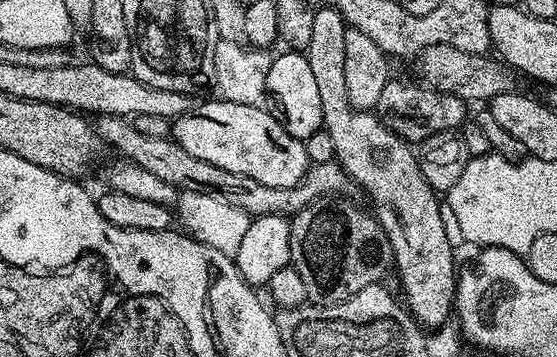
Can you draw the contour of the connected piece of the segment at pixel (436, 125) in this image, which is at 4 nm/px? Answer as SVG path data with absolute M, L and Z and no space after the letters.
M392 77L385 88L381 88L381 96L375 105L374 113L379 121L399 138L410 144L422 144L426 138L437 132L458 131L468 121L469 106L462 98L441 92L434 86L415 82L402 82L401 79Z

